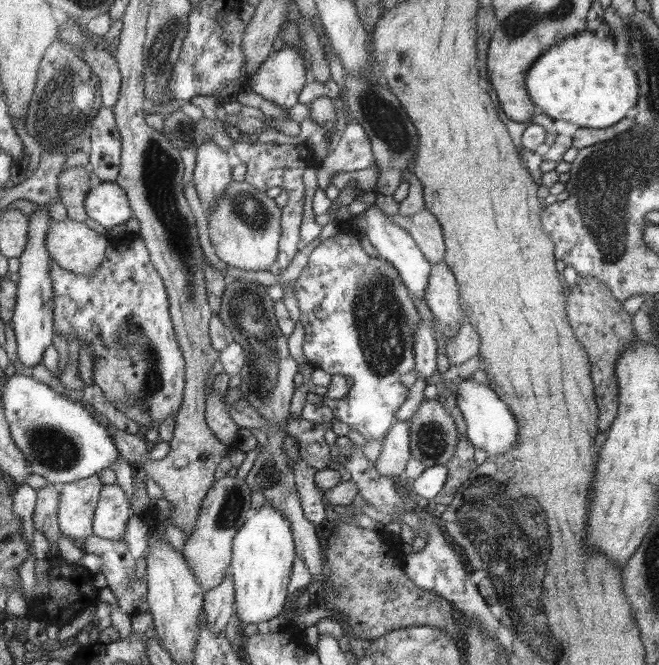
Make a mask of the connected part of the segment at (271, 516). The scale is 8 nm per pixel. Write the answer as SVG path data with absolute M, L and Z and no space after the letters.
M267 502L236 533L232 543L232 561L229 573L234 583L236 616L244 624L260 624L276 618L286 604L286 588L290 582L292 562L297 556L291 522Z

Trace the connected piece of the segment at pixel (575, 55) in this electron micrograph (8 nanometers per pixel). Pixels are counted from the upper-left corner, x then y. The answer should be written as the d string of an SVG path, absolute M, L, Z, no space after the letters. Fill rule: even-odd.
M588 28L582 34L574 34L572 38L553 46L554 50L547 50L529 70L526 87L530 98L553 121L565 120L576 128L591 129L608 129L616 125L638 102L638 78L626 66L626 58L616 52L614 41L612 38L600 40L594 36L594 28Z

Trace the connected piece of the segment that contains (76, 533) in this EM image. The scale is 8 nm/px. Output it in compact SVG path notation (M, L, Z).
M98 475L64 484L57 510L61 534L82 542L93 534L93 516L104 485Z

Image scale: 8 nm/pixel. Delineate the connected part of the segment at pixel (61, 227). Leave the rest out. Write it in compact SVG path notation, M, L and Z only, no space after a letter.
M51 217L49 232L46 235L46 246L52 255L53 264L80 275L92 275L98 271L107 256L110 242L106 235L101 235L85 223L68 217L60 222Z

